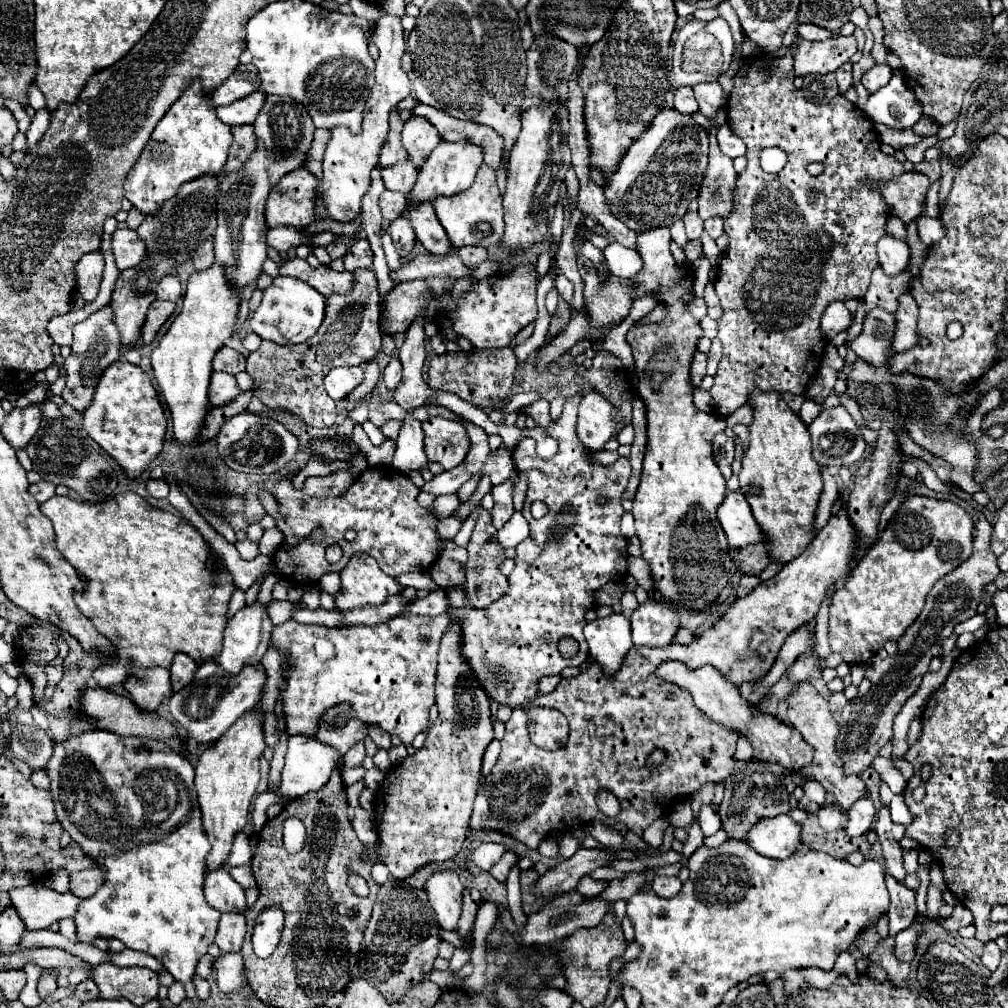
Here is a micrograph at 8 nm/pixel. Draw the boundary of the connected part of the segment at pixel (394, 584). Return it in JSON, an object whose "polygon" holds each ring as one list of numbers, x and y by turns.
{"polygon":[[352,555,346,569,340,573,342,589,334,597,336,607,342,611,356,609,356,607,378,607,388,599,388,595,398,595,402,591,400,583,384,575,380,571,376,559,368,555]]}

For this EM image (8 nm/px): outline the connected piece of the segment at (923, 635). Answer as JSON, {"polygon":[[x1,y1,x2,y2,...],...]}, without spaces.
{"polygon":[[978,511,972,555,952,573,936,581,936,585,926,597,926,605,922,613,900,637,898,655,888,657,884,661,878,661,878,657,872,657,868,661,866,677,872,681,872,689,864,695,862,703,856,705,848,723,840,729,840,735,838,735,838,737,844,737,844,771,848,771,848,775,862,775,872,765,878,751,892,739,892,721,896,713,900,711,904,701,918,689,924,673,928,671,930,659,940,655,942,641,952,635,952,629,956,623,976,615,982,589,988,583,992,583,1000,573,996,565,996,555,990,549,990,533,992,533,992,525,988,523,986,515]]}

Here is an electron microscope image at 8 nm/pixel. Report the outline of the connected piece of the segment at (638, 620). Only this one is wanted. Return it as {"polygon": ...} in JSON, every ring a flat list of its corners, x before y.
{"polygon":[[648,599,631,618,632,643,638,647,666,647,678,629,678,613,664,603]]}

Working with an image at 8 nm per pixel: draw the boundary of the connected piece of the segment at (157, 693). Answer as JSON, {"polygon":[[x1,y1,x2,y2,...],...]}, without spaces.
{"polygon":[[130,667,130,675,126,677,124,687,142,710,156,711,160,703,168,695,172,695,170,671,164,667,152,669]]}

